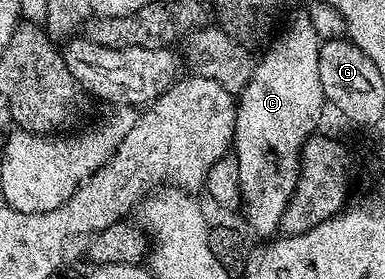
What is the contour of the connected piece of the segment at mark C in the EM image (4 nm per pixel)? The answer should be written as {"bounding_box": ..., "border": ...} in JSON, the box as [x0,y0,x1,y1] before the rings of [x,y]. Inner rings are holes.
{"bounding_box":[232,16,327,239],"border":[[[309,16],[296,18],[278,35],[269,42],[270,50],[257,58],[252,79],[237,98],[232,142],[238,162],[238,192],[246,200],[246,221],[262,239],[279,232],[286,205],[298,187],[302,145],[315,136],[322,105],[327,104],[320,83],[320,38]]]}

